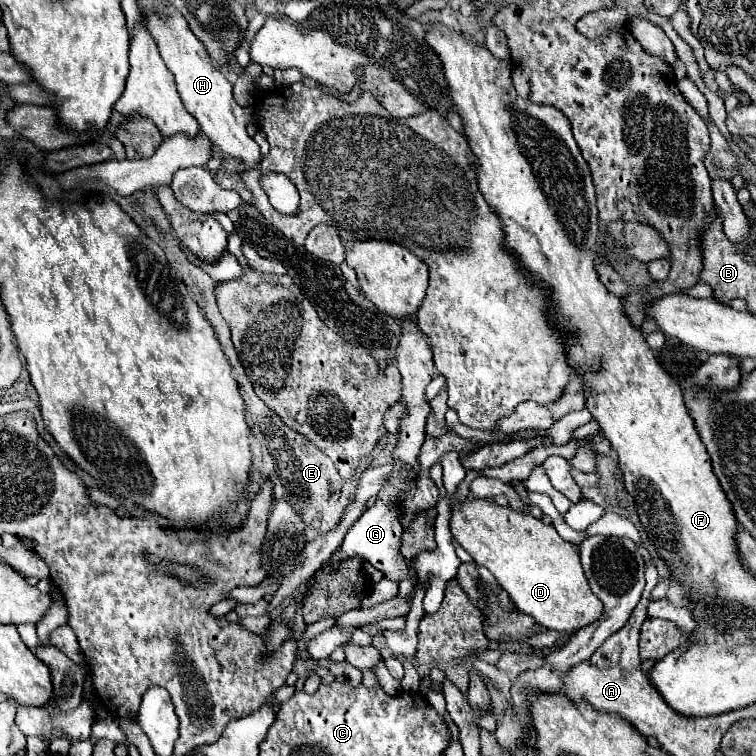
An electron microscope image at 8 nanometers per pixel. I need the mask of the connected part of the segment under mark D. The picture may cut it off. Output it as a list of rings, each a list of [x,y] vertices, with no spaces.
[[[467,496],[453,504],[449,526],[455,540],[497,578],[513,604],[537,624],[547,630],[575,632],[601,618],[603,602],[587,584],[577,548],[565,542],[549,522],[499,506],[491,498]]]

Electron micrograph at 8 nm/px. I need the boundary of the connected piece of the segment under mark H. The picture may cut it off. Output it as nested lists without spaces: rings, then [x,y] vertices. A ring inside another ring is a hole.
[[[163,2],[163,12],[147,12],[147,30],[151,32],[153,40],[159,46],[161,58],[175,74],[177,90],[181,94],[181,100],[191,116],[199,122],[205,136],[213,142],[215,148],[219,148],[225,156],[239,158],[245,166],[245,170],[251,170],[259,164],[259,146],[253,138],[247,136],[245,126],[249,123],[256,123],[253,116],[253,106],[241,108],[233,98],[233,84],[225,76],[223,70],[215,68],[209,60],[209,54],[205,52],[205,46],[201,40],[189,30],[185,24],[185,18],[173,8],[173,4]]]

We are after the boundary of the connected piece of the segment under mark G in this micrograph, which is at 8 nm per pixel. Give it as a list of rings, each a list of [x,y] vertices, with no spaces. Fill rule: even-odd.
[[[409,472],[405,476],[395,478],[393,482],[385,484],[381,488],[381,492],[377,494],[377,502],[373,508],[365,510],[361,514],[361,518],[353,524],[353,528],[349,528],[349,532],[345,534],[345,540],[341,544],[341,548],[337,548],[337,552],[333,552],[331,560],[327,562],[329,568],[337,568],[337,564],[341,564],[341,560],[349,560],[349,558],[359,558],[361,562],[369,562],[373,564],[377,570],[383,572],[385,578],[393,580],[393,582],[401,582],[403,578],[409,578],[411,574],[411,560],[407,560],[401,554],[401,526],[399,526],[399,516],[401,516],[401,508],[399,508],[399,498],[401,494],[407,490],[407,482],[411,478],[415,478],[415,472]]]

